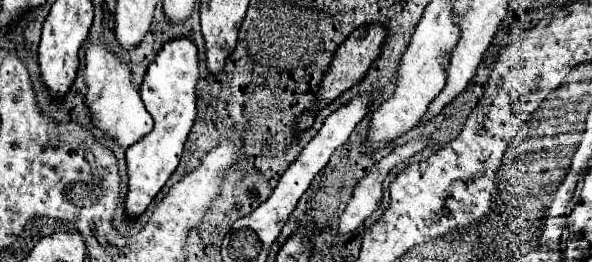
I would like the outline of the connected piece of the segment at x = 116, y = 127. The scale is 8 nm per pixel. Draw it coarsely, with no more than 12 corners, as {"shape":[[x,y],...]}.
{"shape":[[87,39],[91,117],[131,147],[153,129],[131,69]]}

